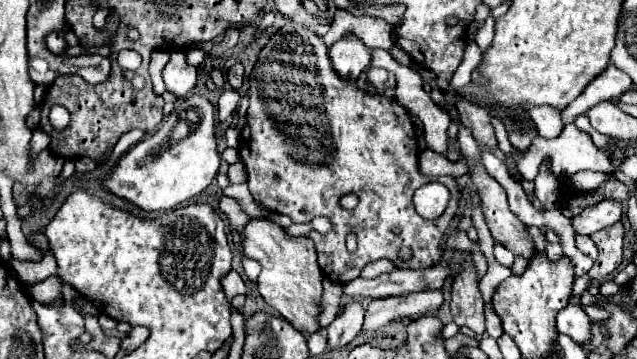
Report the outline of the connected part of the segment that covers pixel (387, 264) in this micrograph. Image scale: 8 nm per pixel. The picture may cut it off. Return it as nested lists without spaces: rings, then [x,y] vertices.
[[[382,258],[382,260],[366,264],[364,270],[362,270],[362,278],[376,278],[376,276],[388,274],[392,270],[396,270],[396,264],[392,260],[388,260],[388,258]]]

